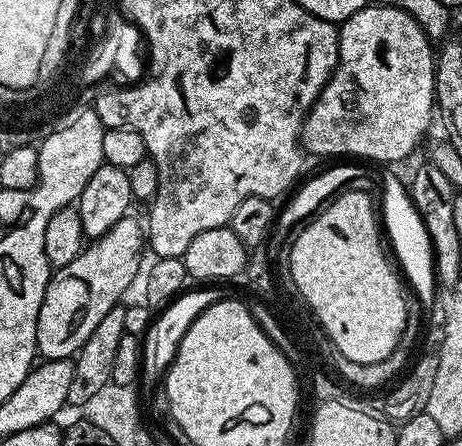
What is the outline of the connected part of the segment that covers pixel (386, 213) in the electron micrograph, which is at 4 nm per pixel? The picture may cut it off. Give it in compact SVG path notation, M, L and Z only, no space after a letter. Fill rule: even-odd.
M387 178L384 182L382 179L381 190L382 186L381 222L385 227L385 234L389 239L389 246L393 254L393 249L395 249L396 255L394 254L394 257L397 259L398 269L401 271L406 285L415 292L420 301L423 304L430 304L437 297L437 291L435 291L435 288L437 289L435 260L432 255L430 236L415 210L408 187L404 183L402 186L395 178ZM389 237L391 237L391 242ZM397 257L399 257L399 262Z

